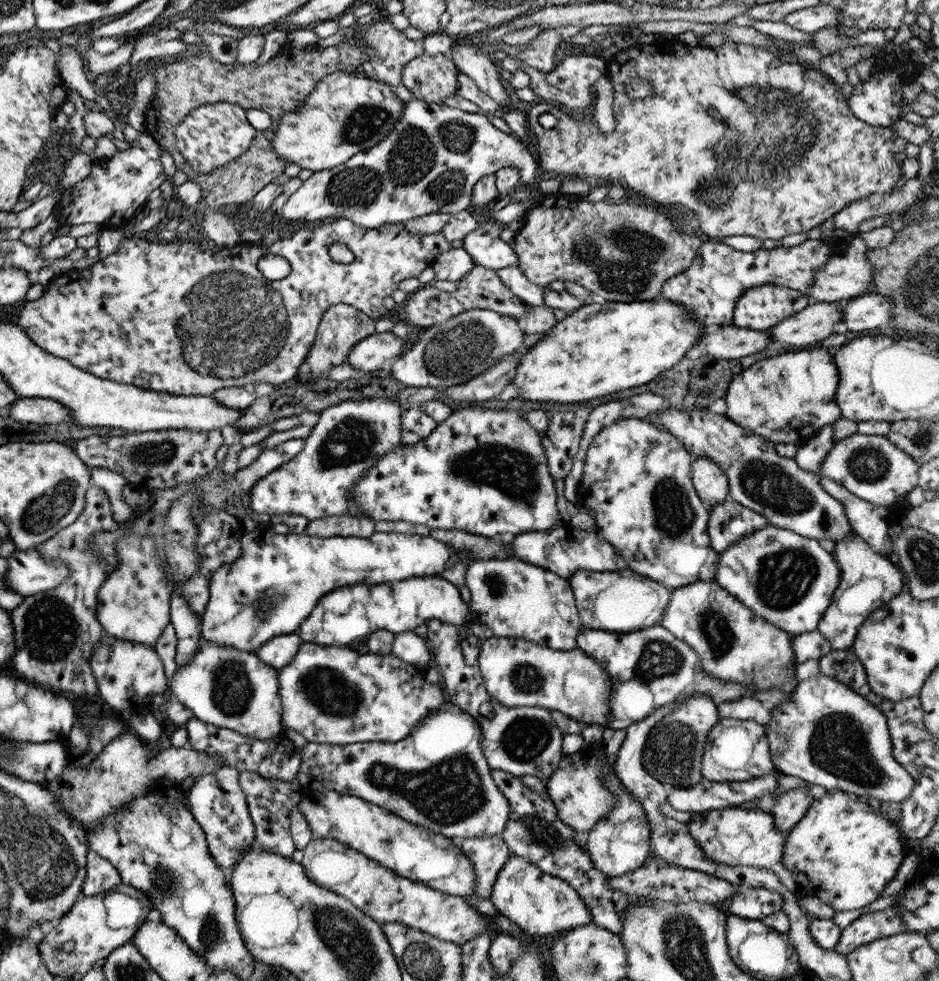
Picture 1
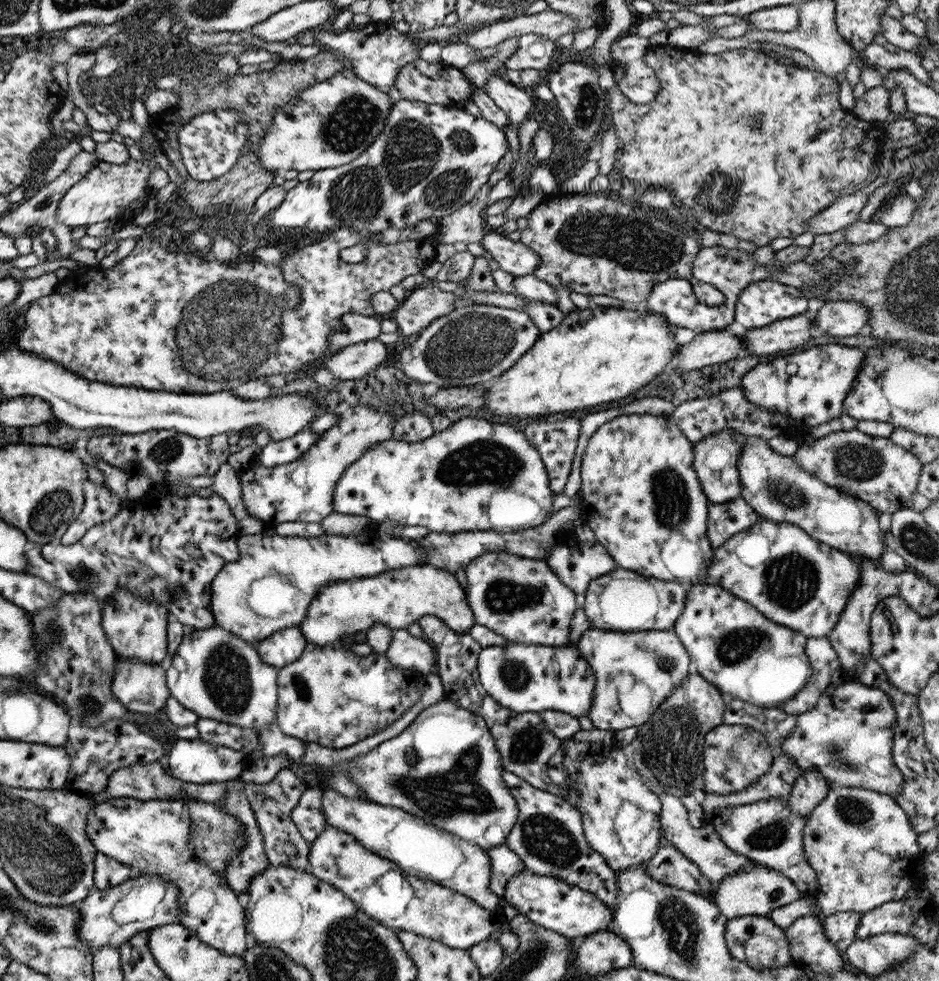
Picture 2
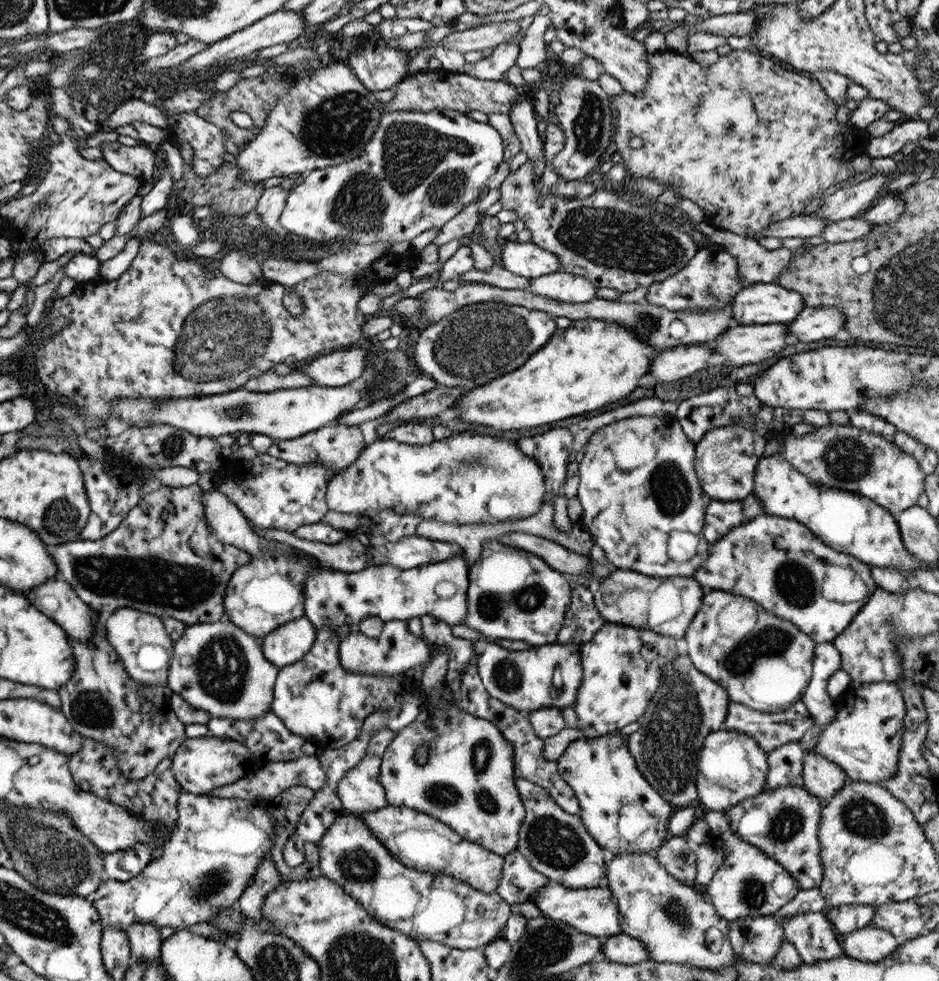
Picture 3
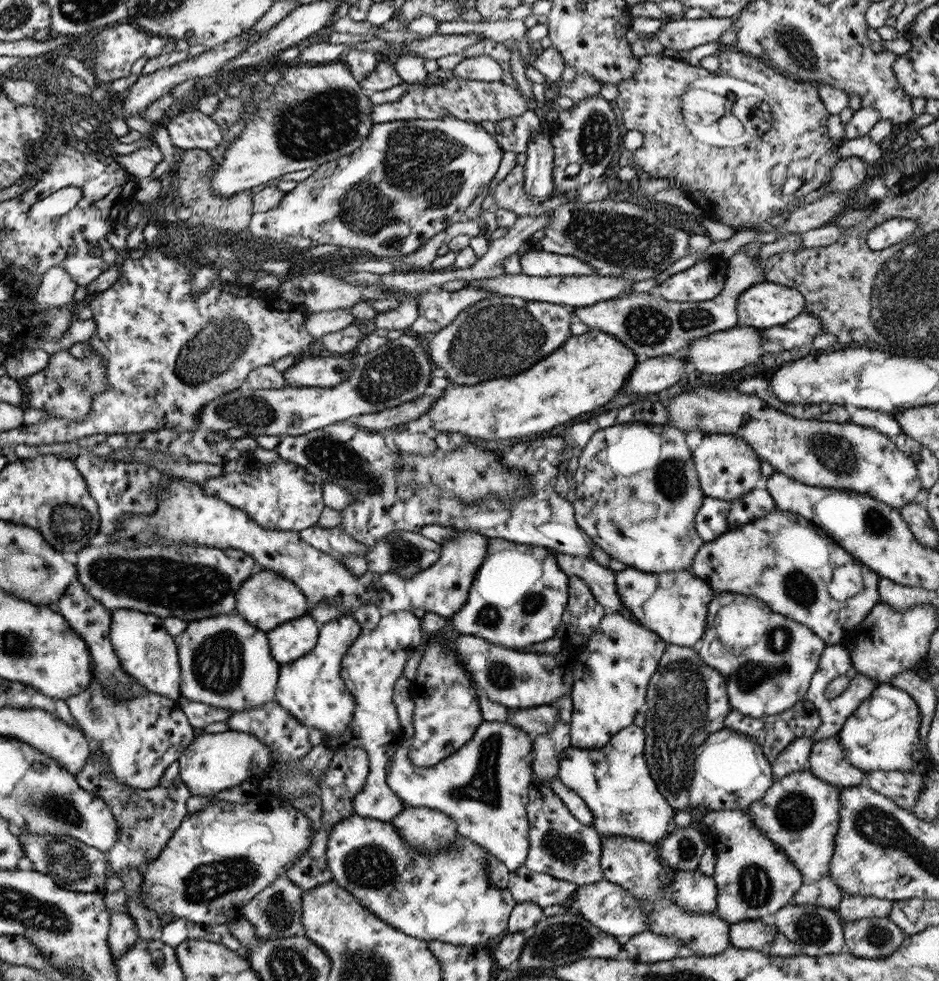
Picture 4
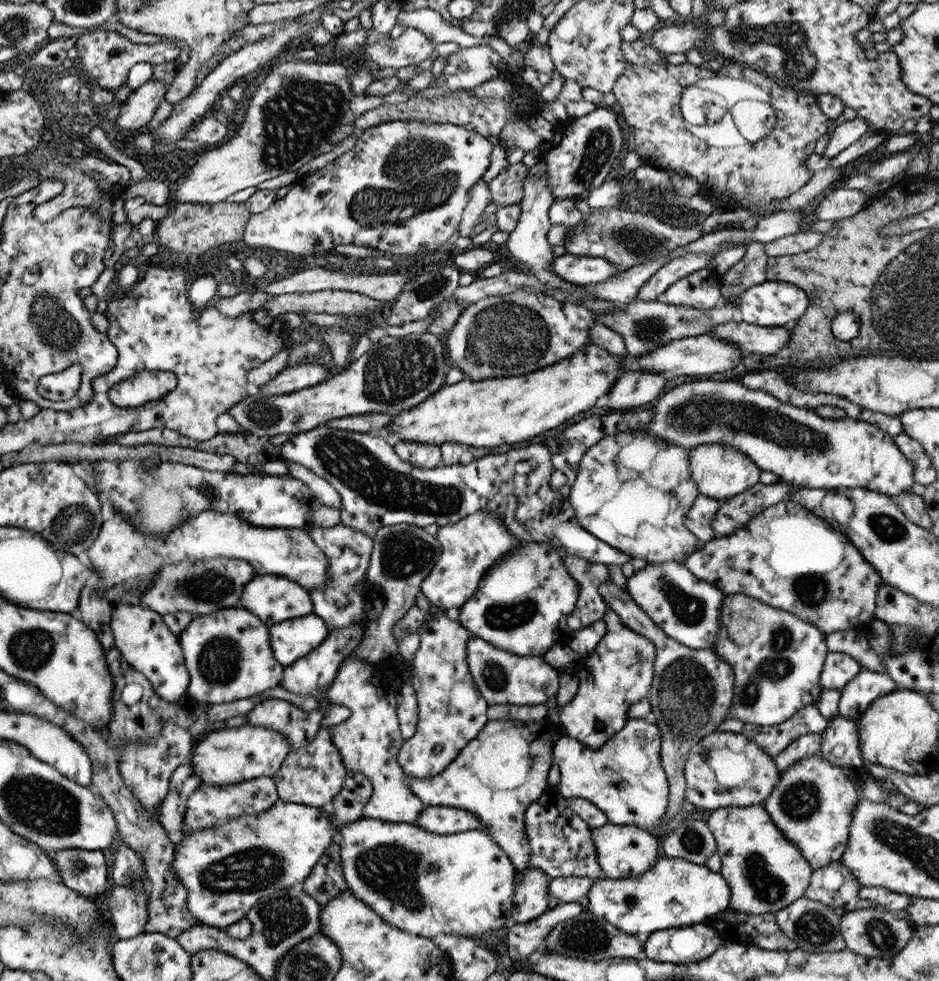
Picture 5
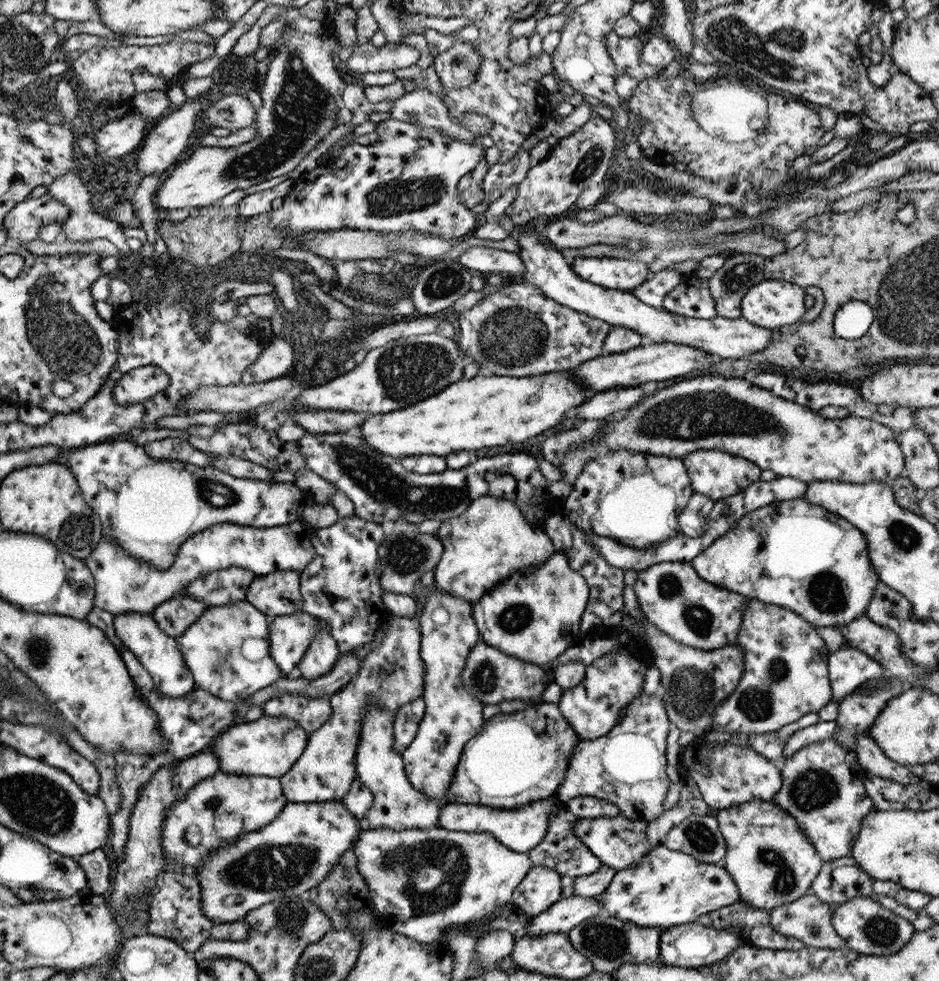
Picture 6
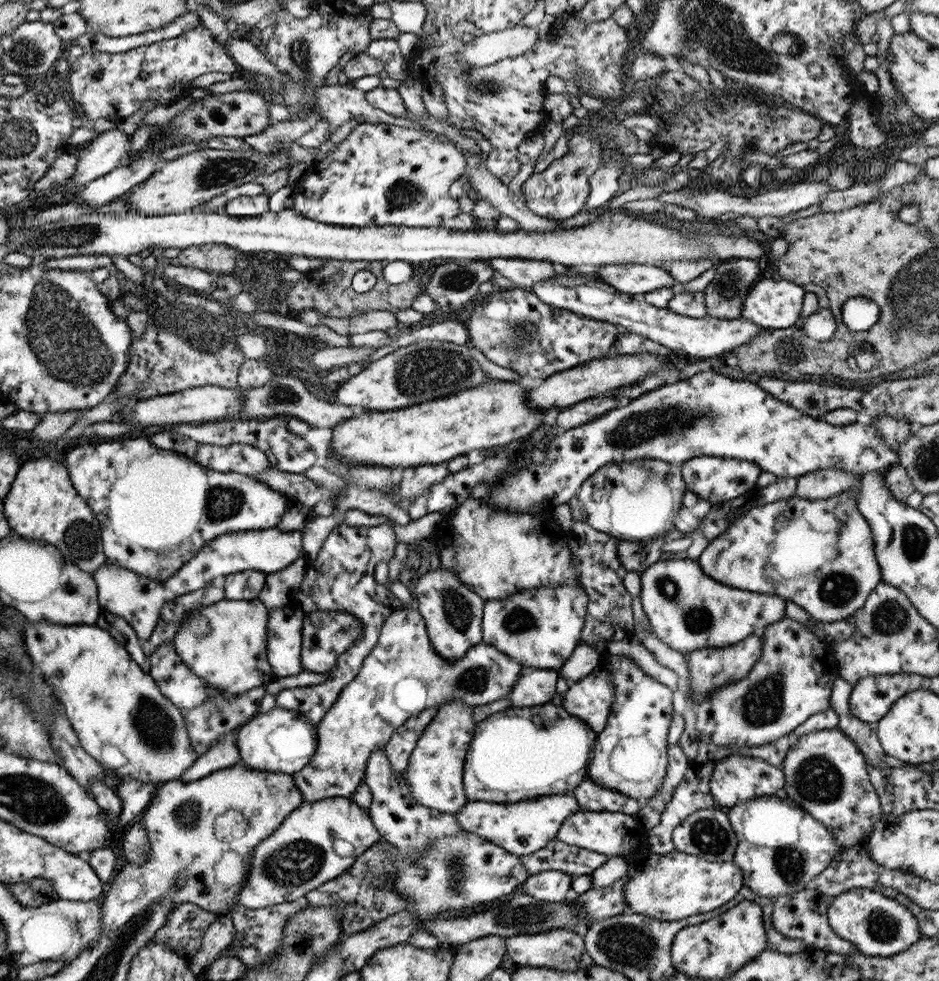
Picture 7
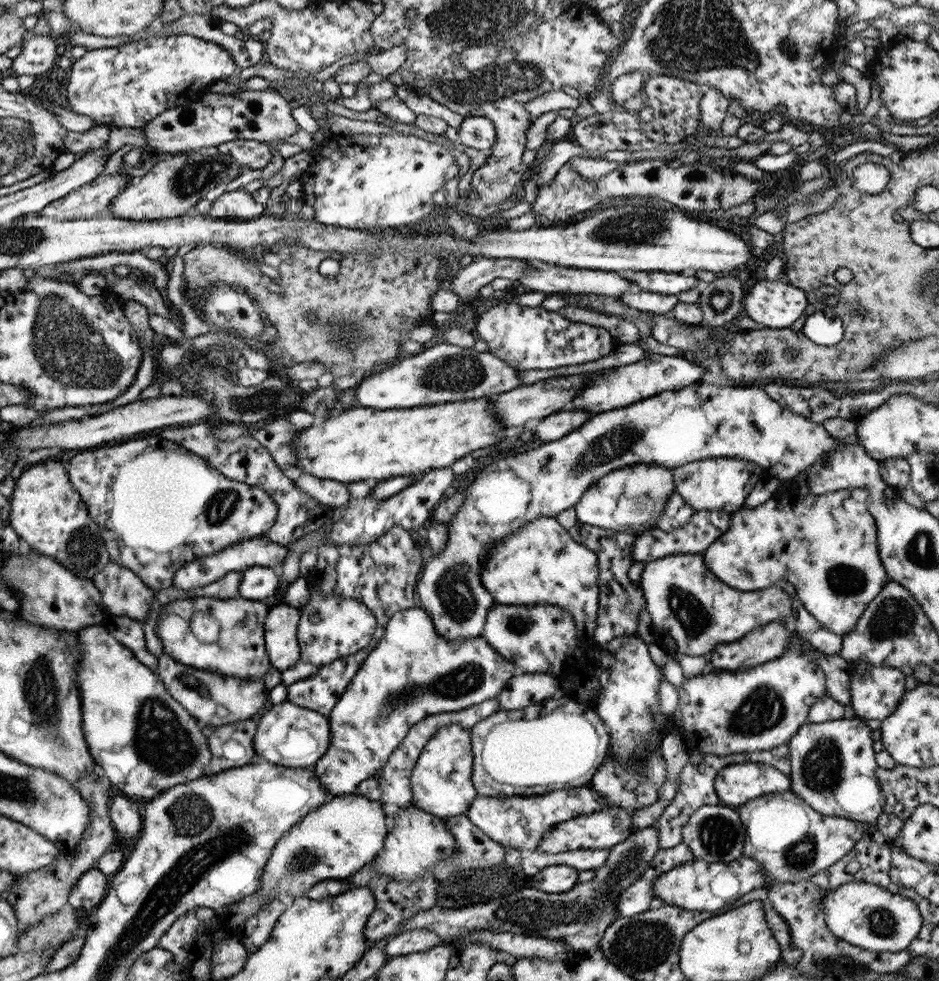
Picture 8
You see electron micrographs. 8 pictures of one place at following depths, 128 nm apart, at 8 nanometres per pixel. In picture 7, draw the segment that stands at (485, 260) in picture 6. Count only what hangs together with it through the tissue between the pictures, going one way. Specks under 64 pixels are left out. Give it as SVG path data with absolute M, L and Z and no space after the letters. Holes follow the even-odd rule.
M492 258L484 261L496 276L505 276L517 288L529 290L533 283L554 275L553 265L547 261L522 258Z

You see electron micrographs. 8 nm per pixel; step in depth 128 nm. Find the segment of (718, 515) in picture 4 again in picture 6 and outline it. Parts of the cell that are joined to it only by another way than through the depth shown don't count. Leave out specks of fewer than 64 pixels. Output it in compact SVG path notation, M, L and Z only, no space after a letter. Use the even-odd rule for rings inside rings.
M693 493L685 508L677 515L677 522L682 534L695 537L703 534L710 518L709 511L714 502L705 496Z

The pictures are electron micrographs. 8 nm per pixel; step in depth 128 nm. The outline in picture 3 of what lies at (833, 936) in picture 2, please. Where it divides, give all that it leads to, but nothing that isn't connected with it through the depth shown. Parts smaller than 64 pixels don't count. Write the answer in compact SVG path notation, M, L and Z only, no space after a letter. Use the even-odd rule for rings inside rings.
M874 905L833 906L825 910L825 917L832 924L835 934L841 939L857 929L868 926L873 920L875 909Z

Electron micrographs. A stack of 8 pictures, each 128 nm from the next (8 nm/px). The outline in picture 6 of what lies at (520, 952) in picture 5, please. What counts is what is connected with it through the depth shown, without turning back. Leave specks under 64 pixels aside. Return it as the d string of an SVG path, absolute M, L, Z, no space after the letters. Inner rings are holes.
M571 895L560 898L548 910L533 916L519 936L540 936L545 933L567 933L571 928L585 922L591 916L603 914L603 905L598 897Z

